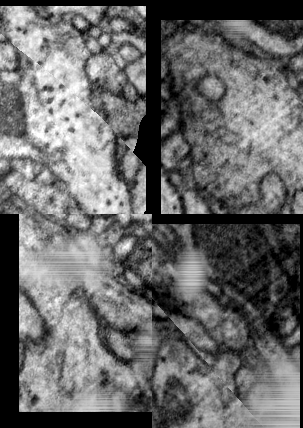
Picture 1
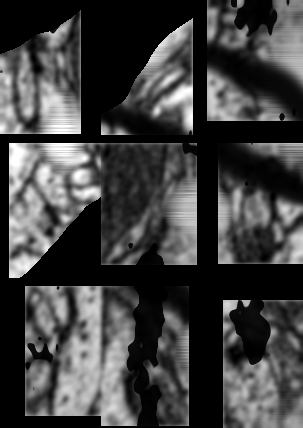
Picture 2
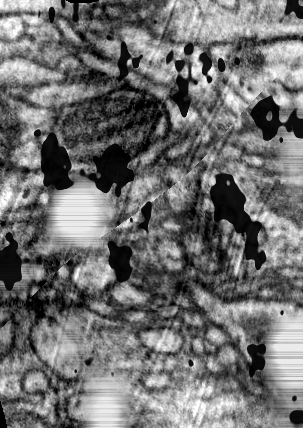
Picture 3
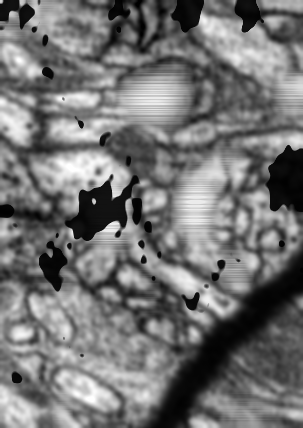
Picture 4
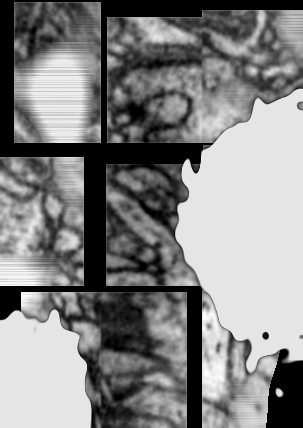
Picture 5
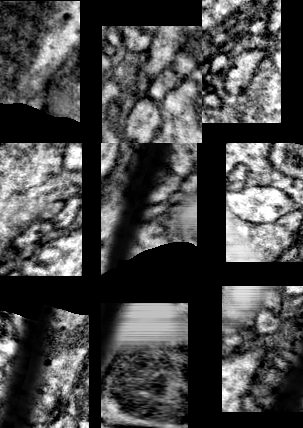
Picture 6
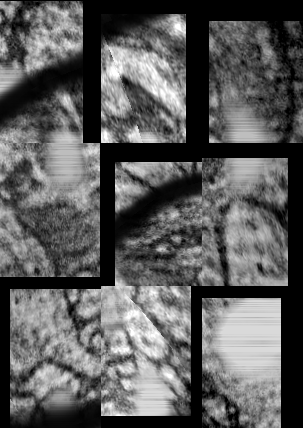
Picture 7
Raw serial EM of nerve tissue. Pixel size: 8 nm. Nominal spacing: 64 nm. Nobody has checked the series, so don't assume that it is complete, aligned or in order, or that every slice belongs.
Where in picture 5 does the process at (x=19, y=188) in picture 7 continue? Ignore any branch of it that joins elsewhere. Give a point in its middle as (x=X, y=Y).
(x=121, y=384)

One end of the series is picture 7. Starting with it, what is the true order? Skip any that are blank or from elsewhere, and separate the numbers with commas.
7, 5, 1, 2, 4, 3, 6

